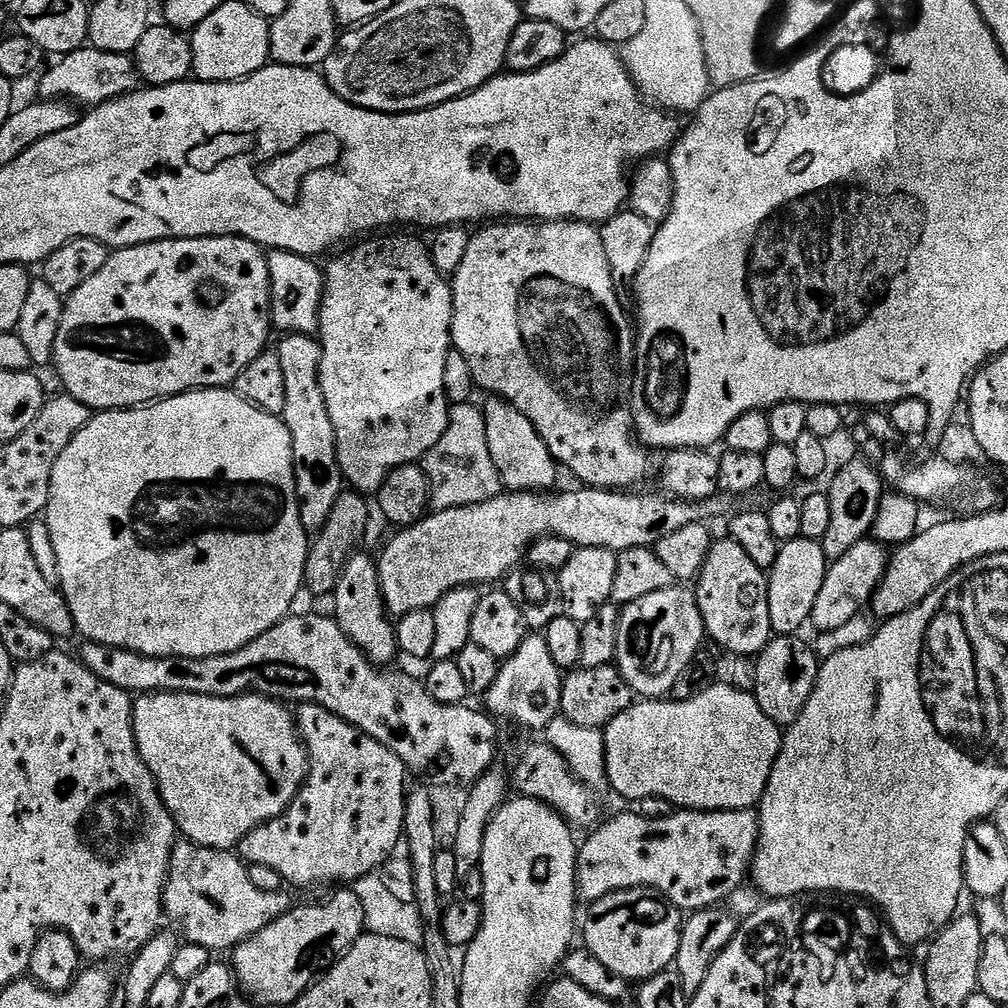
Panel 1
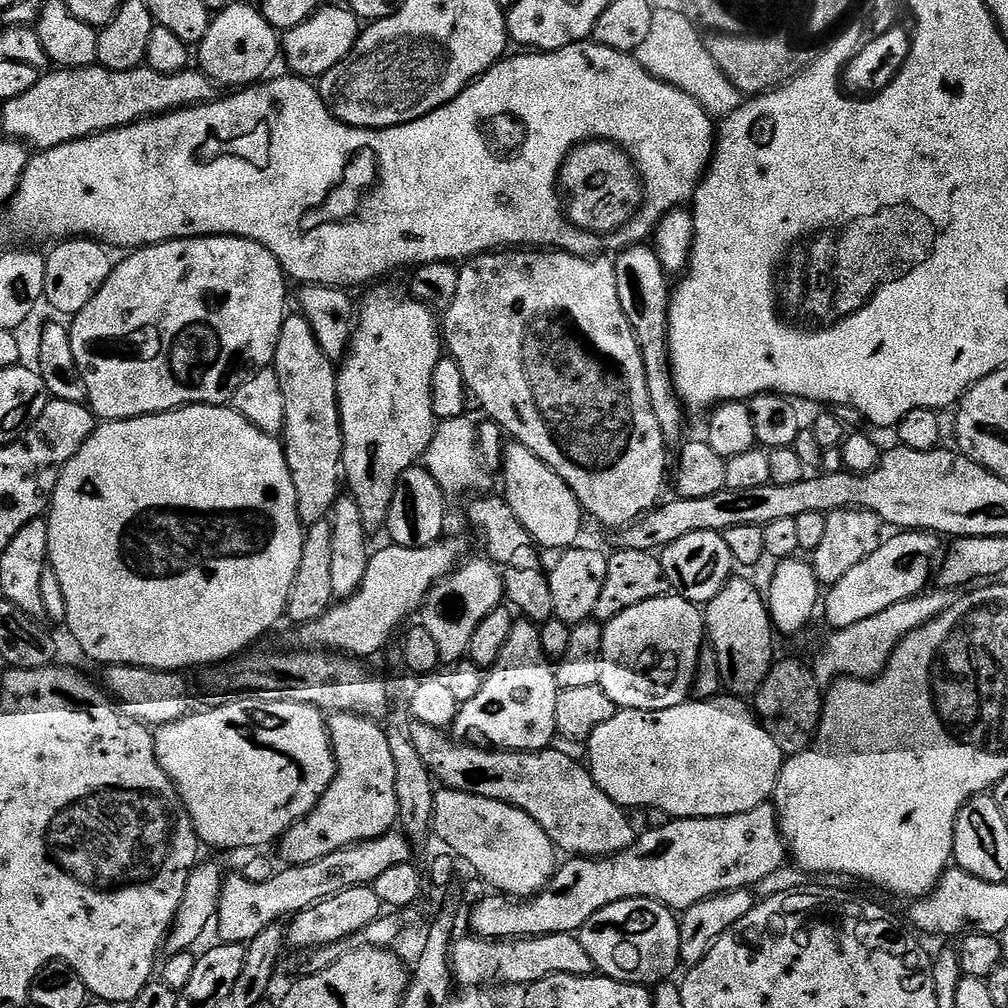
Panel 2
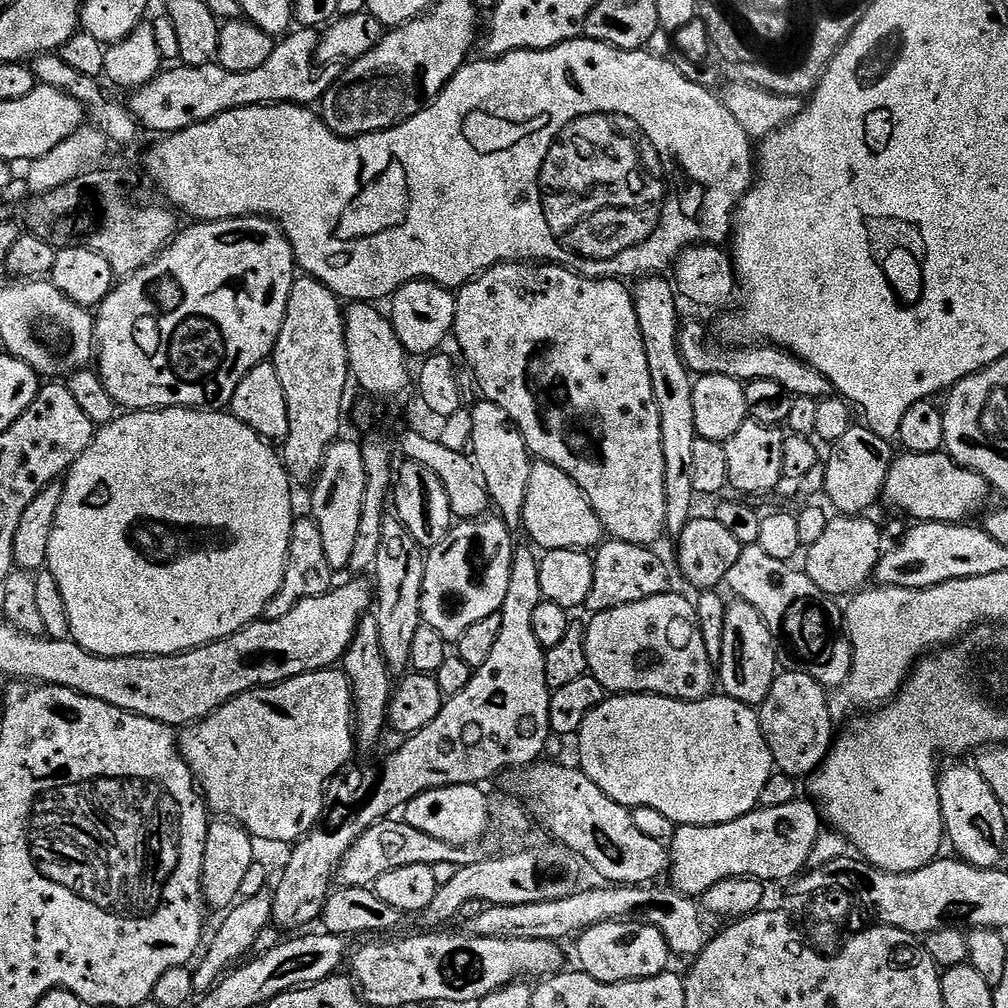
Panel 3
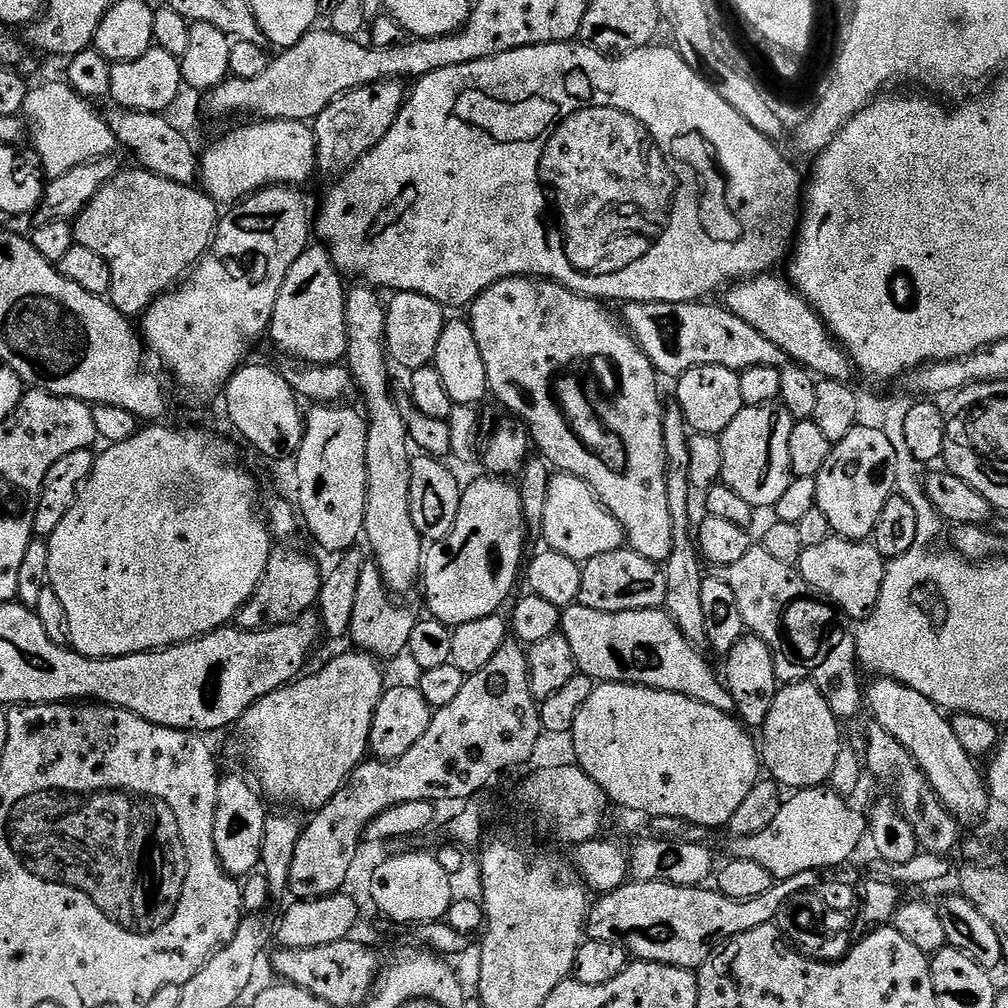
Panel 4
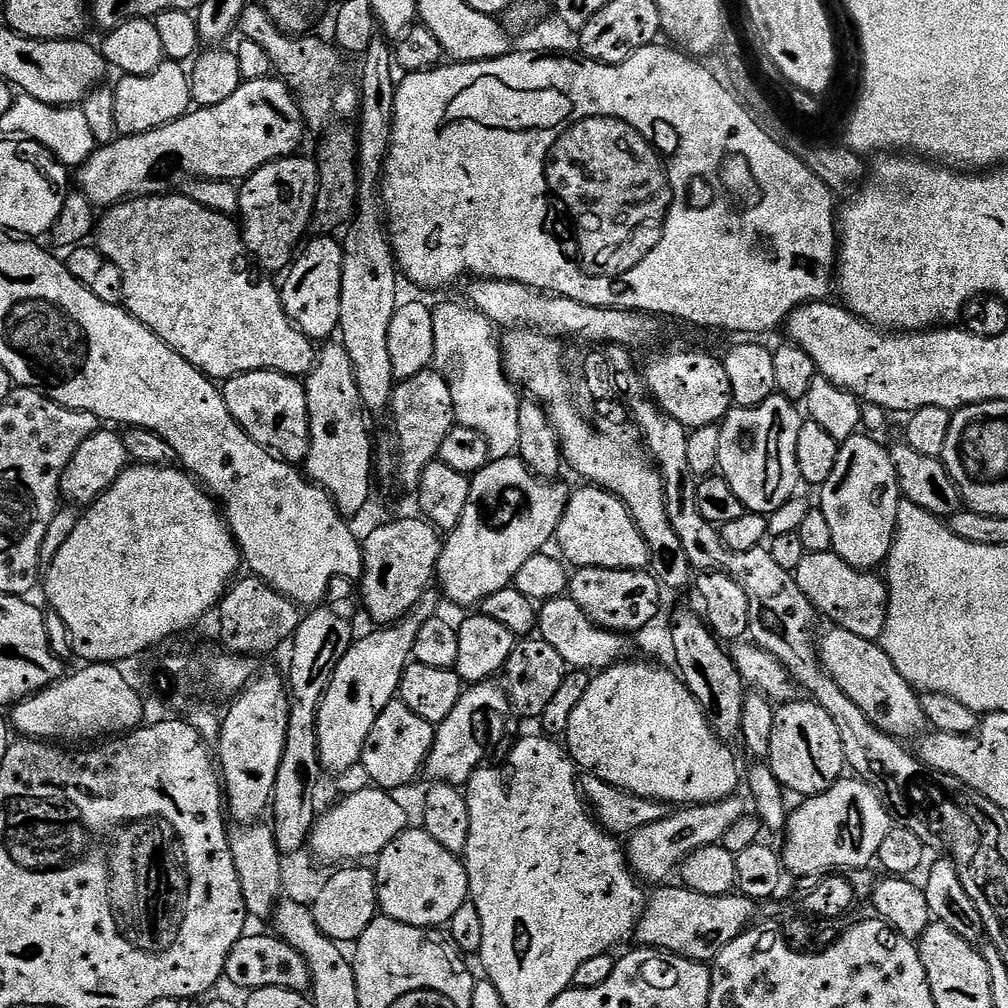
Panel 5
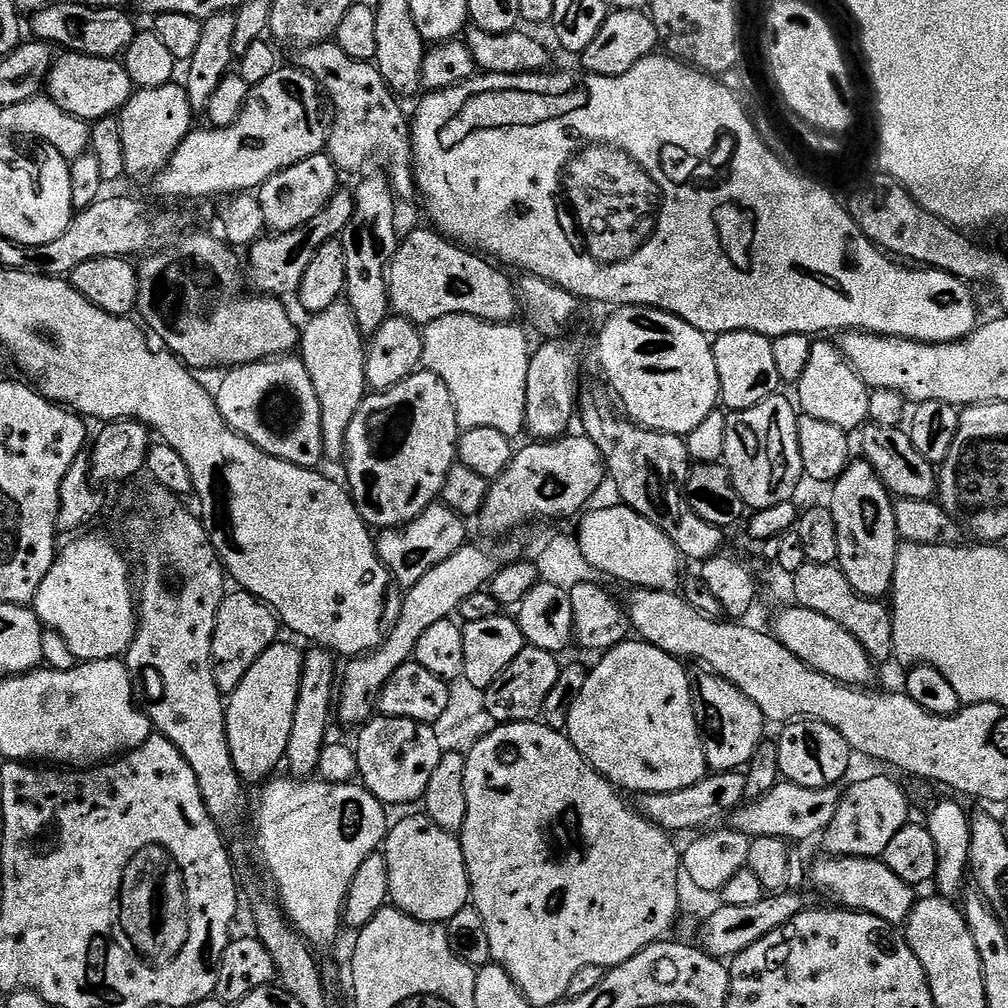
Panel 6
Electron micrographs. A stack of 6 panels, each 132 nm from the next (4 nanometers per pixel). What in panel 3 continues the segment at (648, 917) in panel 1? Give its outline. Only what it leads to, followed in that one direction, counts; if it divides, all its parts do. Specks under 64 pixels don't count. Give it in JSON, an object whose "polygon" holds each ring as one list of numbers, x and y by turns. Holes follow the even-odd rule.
{"polygon":[[640,918,607,920,596,924,593,928,579,933,576,942,579,967,598,982,617,984,627,980,641,980,658,976,669,967,670,953,666,938,653,924]]}

